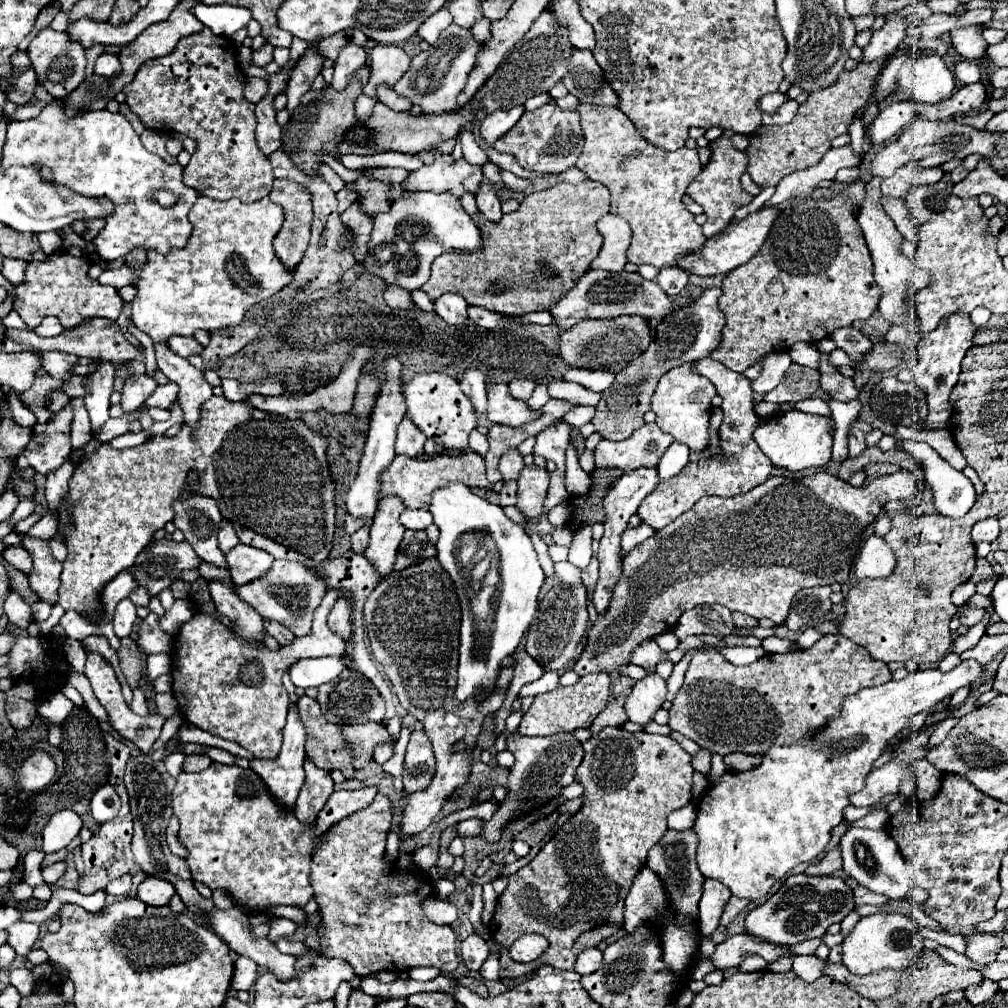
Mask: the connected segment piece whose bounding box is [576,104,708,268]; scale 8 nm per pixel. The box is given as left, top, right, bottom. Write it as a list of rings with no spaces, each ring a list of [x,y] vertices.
[[[580,104],[580,118],[584,150],[576,168],[610,190],[610,212],[630,224],[632,242],[626,252],[628,262],[674,268],[678,266],[678,258],[702,250],[708,238],[704,236],[702,226],[694,222],[694,214],[688,212],[682,202],[688,184],[702,170],[698,150],[680,148],[668,152],[650,144],[646,138],[640,138],[634,122],[620,110],[596,110],[596,106]]]

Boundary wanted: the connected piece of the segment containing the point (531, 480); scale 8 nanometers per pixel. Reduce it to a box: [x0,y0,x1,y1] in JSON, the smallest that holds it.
[516,466,554,536]

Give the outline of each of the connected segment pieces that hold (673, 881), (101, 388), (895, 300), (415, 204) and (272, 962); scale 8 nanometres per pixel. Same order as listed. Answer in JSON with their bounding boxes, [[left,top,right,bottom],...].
[[648,830,704,914],[84,362,116,432],[856,178,931,340],[364,192,482,292],[212,906,296,982]]

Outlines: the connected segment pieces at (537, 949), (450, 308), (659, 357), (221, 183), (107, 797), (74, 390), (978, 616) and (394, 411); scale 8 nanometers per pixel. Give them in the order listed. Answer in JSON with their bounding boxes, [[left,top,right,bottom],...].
[[508,934,548,962],[434,294,468,326],[592,290,726,440],[122,28,274,202],[90,784,120,824],[62,376,88,398],[960,608,984,626],[346,358,404,520]]

